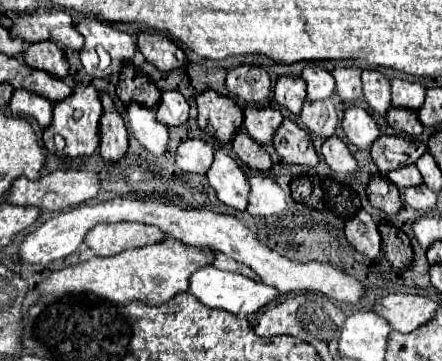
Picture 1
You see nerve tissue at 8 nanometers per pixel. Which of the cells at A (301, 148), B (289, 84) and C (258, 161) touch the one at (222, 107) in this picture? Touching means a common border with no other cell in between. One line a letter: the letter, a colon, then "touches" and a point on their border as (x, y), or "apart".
A: apart
B: apart
C: touches (234, 134)

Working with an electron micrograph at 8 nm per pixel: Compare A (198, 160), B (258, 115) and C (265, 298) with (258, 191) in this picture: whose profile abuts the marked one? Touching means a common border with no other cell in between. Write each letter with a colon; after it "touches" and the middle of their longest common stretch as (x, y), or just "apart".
A: apart
B: apart
C: apart

